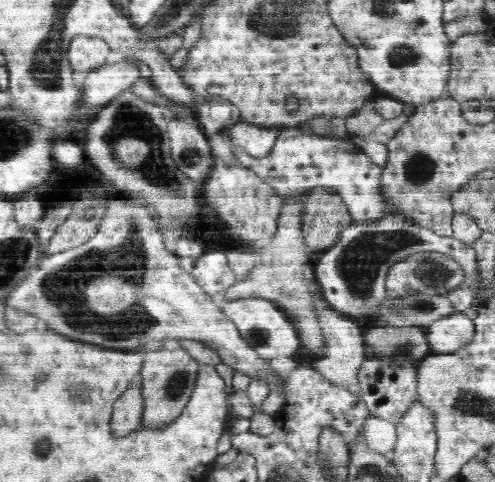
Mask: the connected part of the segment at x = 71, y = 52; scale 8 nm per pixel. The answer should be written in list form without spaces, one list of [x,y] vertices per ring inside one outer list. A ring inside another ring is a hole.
[[[76,34],[70,40],[67,57],[70,58],[72,69],[78,73],[99,69],[106,63],[109,44],[99,36]]]

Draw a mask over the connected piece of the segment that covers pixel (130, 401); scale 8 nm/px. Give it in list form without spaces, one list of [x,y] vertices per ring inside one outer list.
[[[143,384],[127,387],[126,392],[116,400],[112,414],[112,430],[122,436],[141,426],[144,412]]]

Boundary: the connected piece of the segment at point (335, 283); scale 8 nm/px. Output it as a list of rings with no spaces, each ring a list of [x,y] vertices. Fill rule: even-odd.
[[[385,215],[377,221],[352,222],[348,225],[337,243],[324,251],[320,262],[316,264],[316,277],[324,289],[326,302],[332,308],[356,319],[367,320],[374,315],[380,302],[388,298],[386,282],[390,270],[406,258],[423,252],[449,256],[464,267],[468,282],[472,283],[477,278],[476,255],[472,246],[453,236],[440,236],[432,229],[398,215]]]

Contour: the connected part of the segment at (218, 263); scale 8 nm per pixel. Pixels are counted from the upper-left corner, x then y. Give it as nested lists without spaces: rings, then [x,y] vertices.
[[[220,250],[202,252],[194,261],[191,276],[210,297],[222,294],[232,284],[237,283],[225,252]]]

